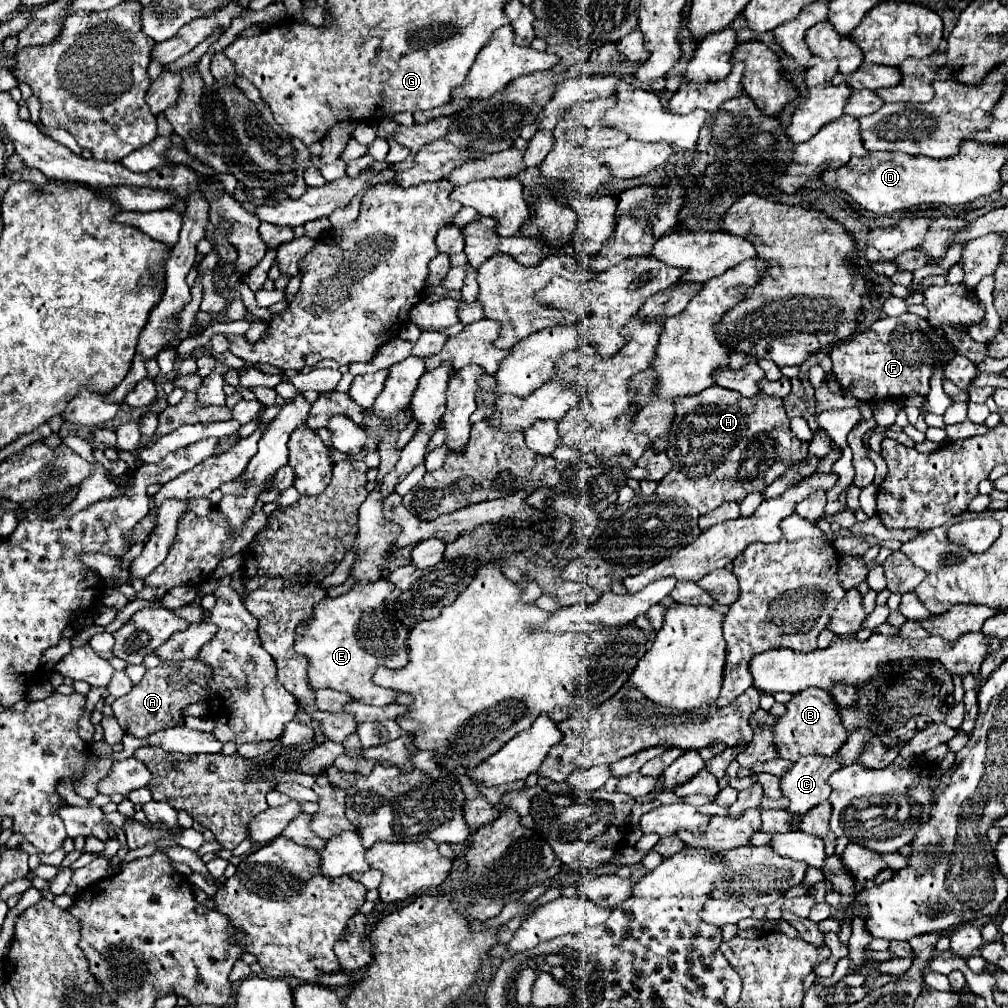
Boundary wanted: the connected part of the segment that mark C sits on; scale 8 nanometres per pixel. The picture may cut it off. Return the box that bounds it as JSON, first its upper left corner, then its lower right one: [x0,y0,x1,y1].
[781,754,841,816]

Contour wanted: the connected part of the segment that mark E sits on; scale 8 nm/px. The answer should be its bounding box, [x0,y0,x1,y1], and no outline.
[295,578,409,706]

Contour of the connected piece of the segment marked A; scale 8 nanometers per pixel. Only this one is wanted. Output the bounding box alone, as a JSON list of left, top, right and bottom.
[113,656,211,738]

